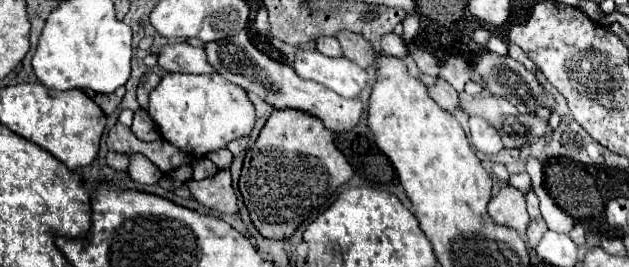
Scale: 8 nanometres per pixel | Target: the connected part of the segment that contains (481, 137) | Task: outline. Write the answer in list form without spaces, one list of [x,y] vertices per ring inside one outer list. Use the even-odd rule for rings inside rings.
[[[471,116],[469,128],[471,128],[471,142],[479,152],[497,154],[503,148],[499,132],[487,120],[483,120],[479,116]]]

